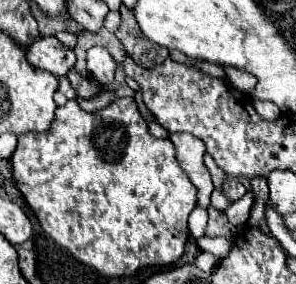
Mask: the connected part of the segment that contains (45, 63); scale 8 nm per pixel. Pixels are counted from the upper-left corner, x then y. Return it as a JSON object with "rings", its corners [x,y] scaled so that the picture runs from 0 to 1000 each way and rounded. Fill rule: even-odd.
{"rings":[[[132,130],[91,173],[91,201],[118,236],[152,243],[186,271],[226,264],[226,250],[253,229],[247,173],[220,165],[193,130]]]}

